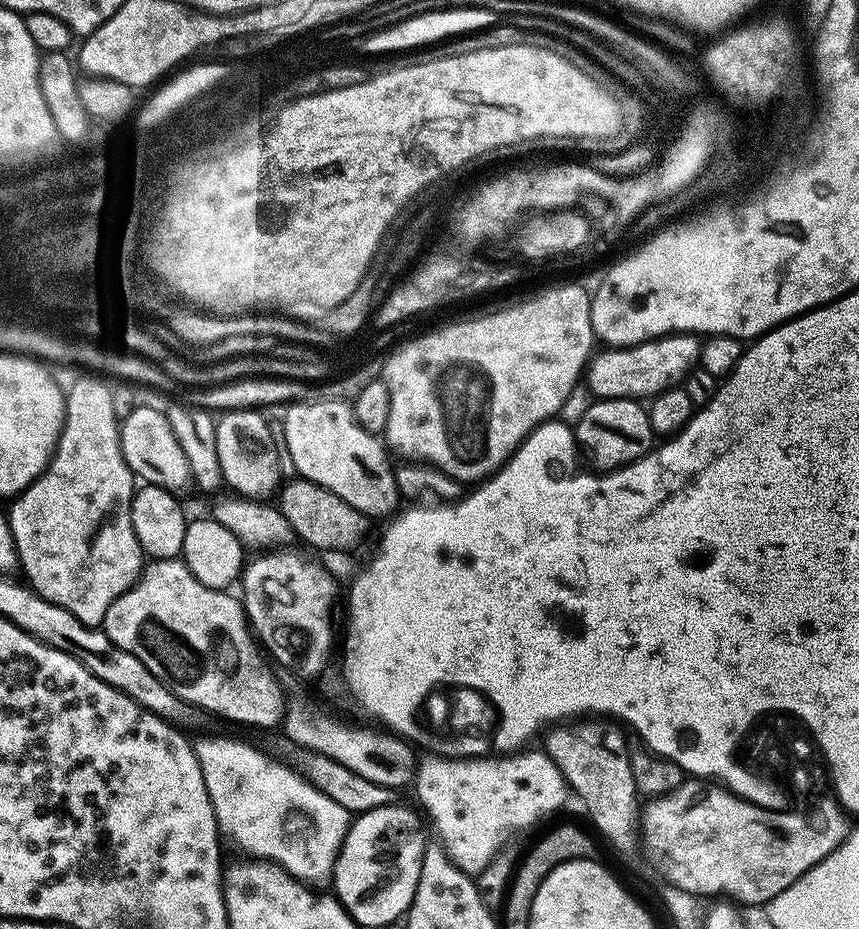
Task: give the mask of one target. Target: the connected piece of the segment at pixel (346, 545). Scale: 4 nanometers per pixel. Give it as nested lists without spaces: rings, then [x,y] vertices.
[[[292,478],[292,481],[285,483],[278,492],[278,507],[280,513],[290,522],[290,526],[296,531],[297,537],[301,541],[305,540],[309,544],[307,547],[321,548],[324,552],[352,552],[368,536],[369,517],[362,515],[350,502],[342,502],[338,494],[326,490],[326,486],[318,486],[314,482],[303,478]]]

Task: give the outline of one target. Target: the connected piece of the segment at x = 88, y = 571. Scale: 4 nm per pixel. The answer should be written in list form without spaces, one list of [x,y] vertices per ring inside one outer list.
[[[84,374],[81,377],[81,380],[73,382],[72,389],[67,389],[64,402],[64,428],[60,431],[60,441],[56,444],[56,450],[53,452],[51,460],[48,461],[47,468],[25,492],[21,492],[11,501],[12,509],[7,509],[6,515],[12,537],[16,543],[19,567],[21,569],[24,567],[24,572],[28,575],[29,580],[27,580],[27,583],[32,591],[38,593],[46,602],[50,602],[54,606],[62,606],[62,610],[70,610],[70,614],[74,614],[74,618],[78,618],[78,622],[82,622],[87,628],[100,628],[106,618],[106,610],[110,610],[110,606],[114,606],[117,598],[126,594],[136,585],[140,573],[144,571],[146,557],[144,551],[140,549],[138,538],[134,534],[132,496],[136,492],[138,484],[122,454],[122,446],[120,445],[121,421],[118,416],[116,420],[116,408],[112,405],[112,392],[108,389],[111,387],[103,379],[91,374]]]

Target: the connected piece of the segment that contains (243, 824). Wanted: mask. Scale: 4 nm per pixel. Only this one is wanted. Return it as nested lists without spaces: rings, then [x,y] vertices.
[[[208,736],[193,743],[195,756],[198,758],[198,764],[202,771],[202,780],[206,784],[207,794],[210,796],[211,805],[214,806],[216,825],[225,837],[232,836],[233,840],[242,848],[246,848],[251,857],[262,860],[271,860],[277,864],[281,864],[286,871],[294,877],[295,880],[303,880],[309,886],[320,886],[323,882],[331,881],[332,872],[335,870],[336,859],[340,854],[340,847],[342,846],[348,827],[352,821],[352,814],[346,810],[344,806],[339,806],[338,802],[334,802],[332,798],[327,798],[326,794],[313,787],[311,783],[304,779],[303,776],[298,775],[293,769],[283,761],[276,762],[258,749],[253,748],[252,745],[234,738],[226,736],[216,736],[214,738]]]

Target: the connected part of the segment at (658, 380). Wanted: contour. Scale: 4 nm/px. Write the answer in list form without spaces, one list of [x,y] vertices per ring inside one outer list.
[[[673,334],[648,340],[632,348],[614,348],[597,351],[586,368],[586,384],[593,397],[602,400],[647,401],[667,388],[683,385],[684,379],[700,363],[701,337],[696,334]]]

